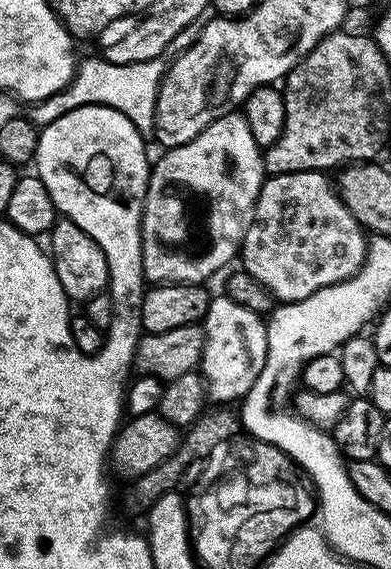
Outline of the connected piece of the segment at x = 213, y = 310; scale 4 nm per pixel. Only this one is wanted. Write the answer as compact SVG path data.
M226 296L212 297L203 327L201 375L206 383L206 397L215 404L238 403L261 376L267 355L267 324L255 311Z

